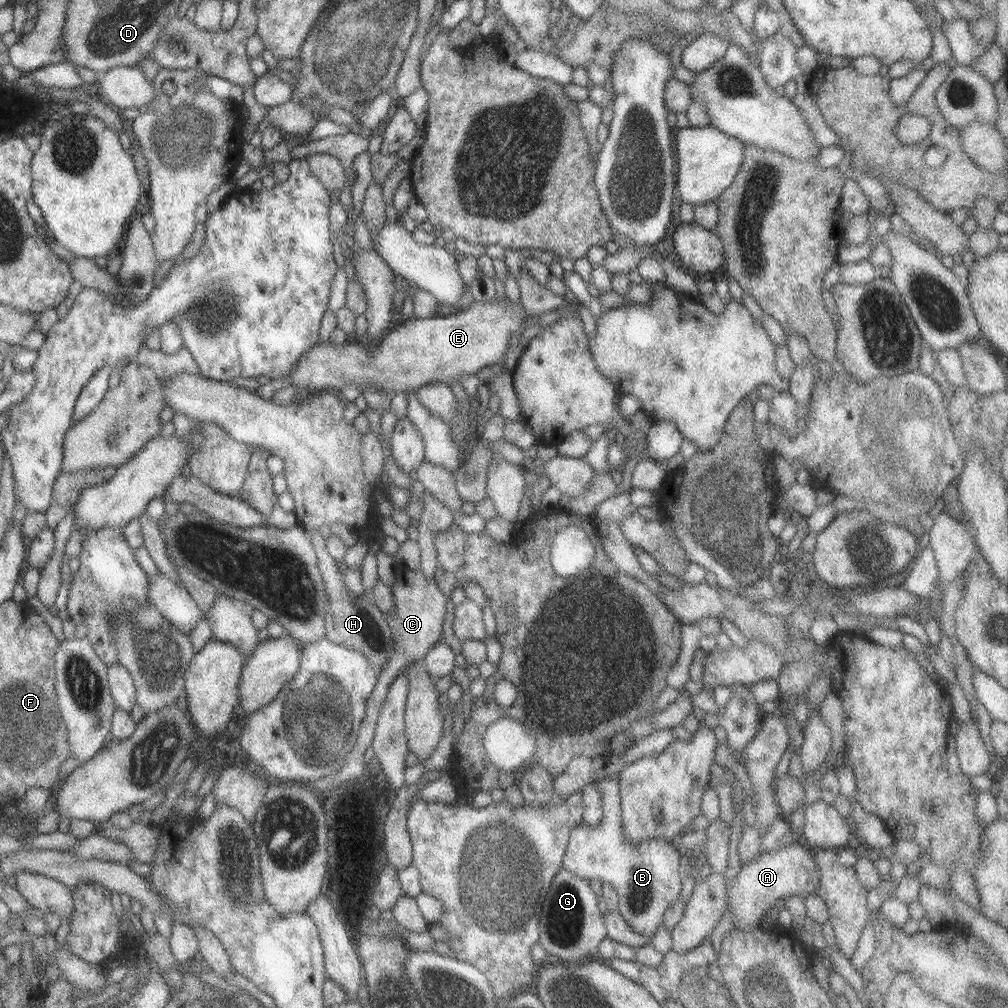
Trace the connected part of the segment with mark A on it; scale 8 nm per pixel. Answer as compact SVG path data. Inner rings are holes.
M793 842L779 850L760 852L748 863L742 863L736 875L726 883L725 902L731 915L730 930L759 927L763 915L774 909L773 904L789 895L814 894L818 874L812 859L813 849L803 842Z

